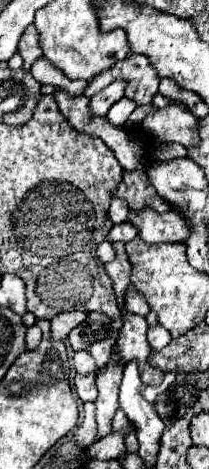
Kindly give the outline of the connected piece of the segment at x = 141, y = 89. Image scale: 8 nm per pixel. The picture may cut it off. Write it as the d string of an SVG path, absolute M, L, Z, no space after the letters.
M130 54L128 58L116 62L112 68L104 70L94 80L90 80L84 94L92 98L96 92L104 90L106 84L114 80L126 82L126 98L134 100L136 104L150 104L152 96L158 92L160 81L146 56Z

